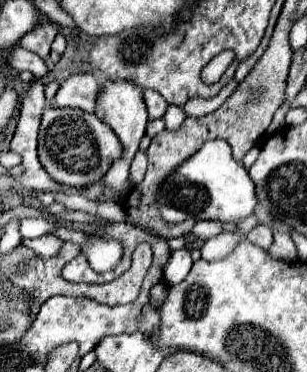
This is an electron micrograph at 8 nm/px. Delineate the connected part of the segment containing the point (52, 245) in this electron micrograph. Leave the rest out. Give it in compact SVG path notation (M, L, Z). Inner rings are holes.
M42 236L42 238L36 238L36 240L22 240L22 244L30 250L34 250L40 258L54 258L58 256L60 248L62 248L62 240L58 238L50 238L50 236Z

